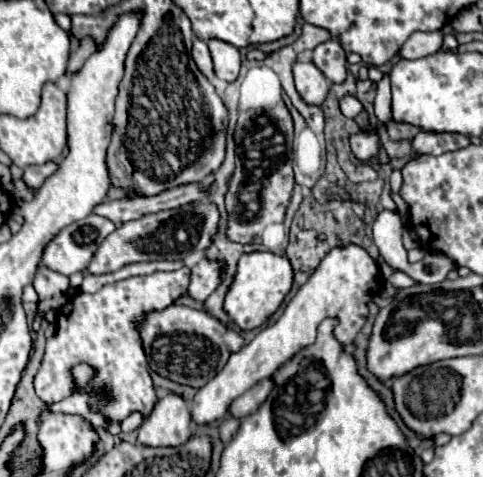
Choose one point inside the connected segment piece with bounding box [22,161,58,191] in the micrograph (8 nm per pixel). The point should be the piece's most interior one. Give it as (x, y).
(35, 175)

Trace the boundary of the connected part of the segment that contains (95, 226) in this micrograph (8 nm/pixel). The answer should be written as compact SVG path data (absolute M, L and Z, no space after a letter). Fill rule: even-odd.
M88 215L72 225L60 229L60 233L46 245L40 263L62 275L72 275L88 267L96 247L112 233L116 225L100 215Z

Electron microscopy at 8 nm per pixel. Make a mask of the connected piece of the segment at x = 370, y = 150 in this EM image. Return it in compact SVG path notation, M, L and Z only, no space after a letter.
M372 129L370 133L356 133L350 137L350 145L352 145L352 151L354 155L360 159L360 161L368 161L370 157L374 157L380 149L380 139L378 139L378 133L376 129Z

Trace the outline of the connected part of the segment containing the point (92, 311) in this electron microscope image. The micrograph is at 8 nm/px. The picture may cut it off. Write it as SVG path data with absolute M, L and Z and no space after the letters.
M182 267L172 273L128 277L118 283L104 285L94 295L78 293L70 297L68 303L56 311L58 329L56 335L50 337L46 343L46 353L40 371L36 373L34 379L36 395L46 403L54 403L72 395L76 389L70 369L84 361L96 367L98 371L96 377L84 389L92 391L104 385L112 389L110 393L112 401L102 409L106 417L120 423L132 411L140 411L144 417L150 415L156 403L156 393L148 373L148 363L142 349L140 333L136 331L136 323L142 321L144 313L164 309L172 305L180 295L186 295L188 283L190 283L190 269Z

